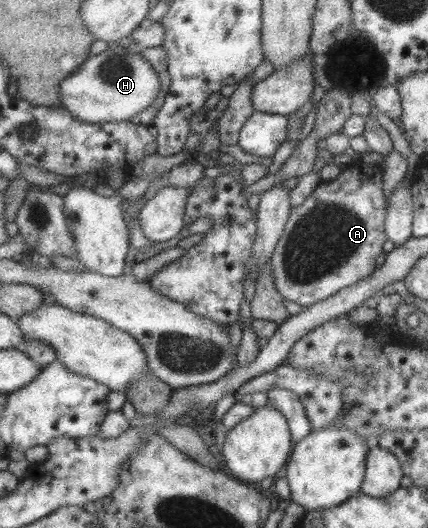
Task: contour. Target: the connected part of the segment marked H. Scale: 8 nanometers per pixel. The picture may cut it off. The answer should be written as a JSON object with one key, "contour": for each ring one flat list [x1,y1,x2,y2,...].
{"contour":[[125,45,112,46,85,59,75,72,58,84,60,106,77,120,89,124,128,120,145,108,158,93,158,78,138,53,127,53]]}

